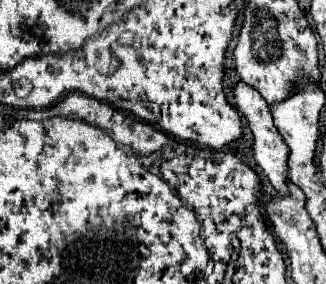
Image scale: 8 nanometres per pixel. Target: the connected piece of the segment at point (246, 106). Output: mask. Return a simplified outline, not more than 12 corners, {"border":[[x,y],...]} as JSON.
{"border":[[243,80],[235,108],[253,132],[255,162],[277,192],[287,192],[289,148],[267,100]]}

